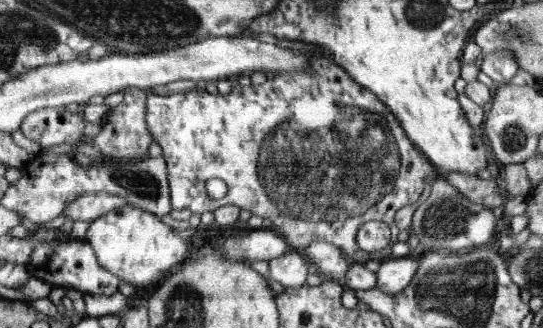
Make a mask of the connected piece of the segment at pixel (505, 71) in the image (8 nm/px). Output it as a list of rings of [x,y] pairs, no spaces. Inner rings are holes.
[[[494,50],[485,55],[480,71],[490,76],[495,86],[510,84],[510,79],[520,71],[516,54],[512,50]]]

